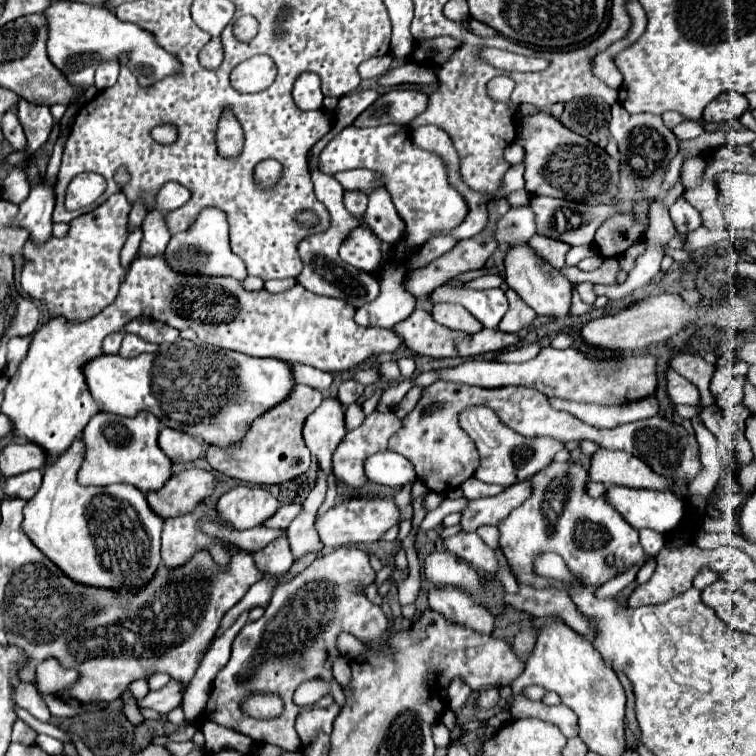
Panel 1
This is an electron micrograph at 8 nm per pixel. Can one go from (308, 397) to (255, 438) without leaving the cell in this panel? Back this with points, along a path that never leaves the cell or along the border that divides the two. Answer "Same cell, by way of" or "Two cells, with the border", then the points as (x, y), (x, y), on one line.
Same cell, by way of (281, 420)

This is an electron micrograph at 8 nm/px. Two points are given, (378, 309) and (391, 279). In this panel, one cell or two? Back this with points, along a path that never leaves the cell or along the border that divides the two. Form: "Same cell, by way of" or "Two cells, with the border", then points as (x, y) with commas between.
Same cell, by way of (391, 295)

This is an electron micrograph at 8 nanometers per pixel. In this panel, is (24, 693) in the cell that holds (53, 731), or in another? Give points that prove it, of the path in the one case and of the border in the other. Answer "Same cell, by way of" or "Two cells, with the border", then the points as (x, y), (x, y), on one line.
Two cells, with the border (15, 704), (41, 722), (46, 723), (53, 720)

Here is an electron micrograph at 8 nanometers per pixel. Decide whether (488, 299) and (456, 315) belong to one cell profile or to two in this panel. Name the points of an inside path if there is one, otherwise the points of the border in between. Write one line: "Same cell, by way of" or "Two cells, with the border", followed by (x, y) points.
Two cells, with the border (435, 303), (461, 305), (481, 322), (484, 327)

